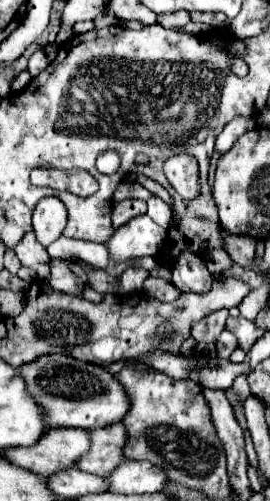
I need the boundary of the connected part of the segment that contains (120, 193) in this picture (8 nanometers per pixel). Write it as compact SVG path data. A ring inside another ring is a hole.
M120 184L114 192L114 202L118 200L126 200L126 198L136 198L136 200L148 200L152 194L142 186L142 184Z

